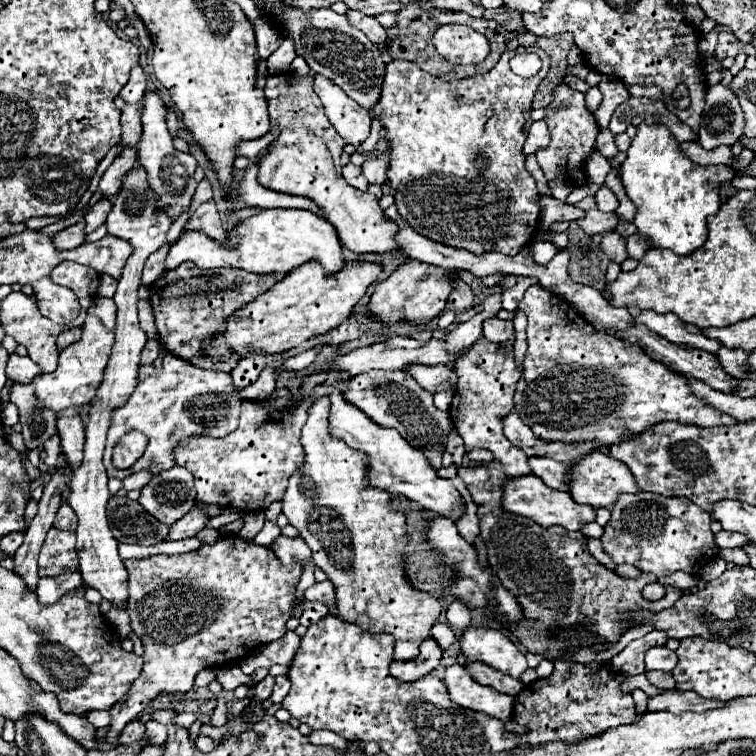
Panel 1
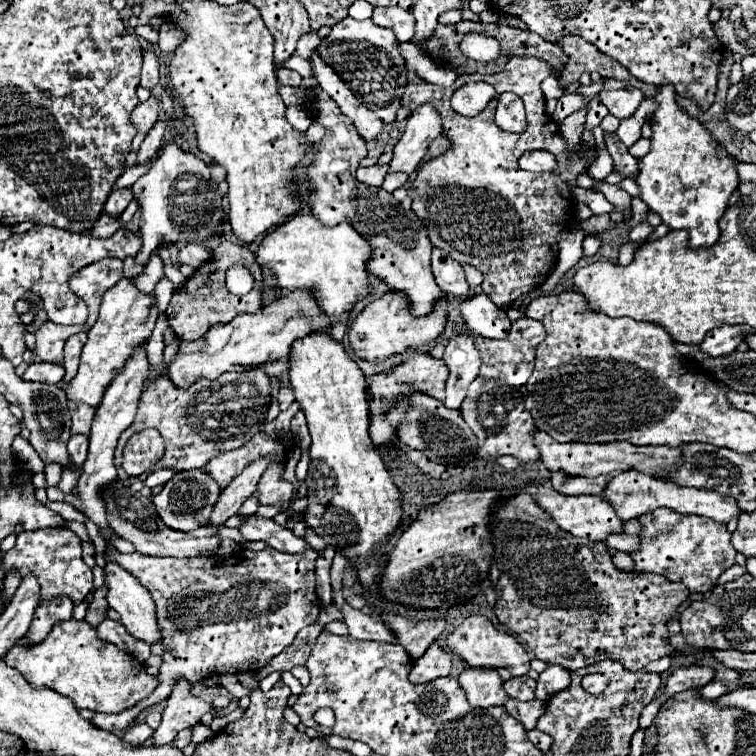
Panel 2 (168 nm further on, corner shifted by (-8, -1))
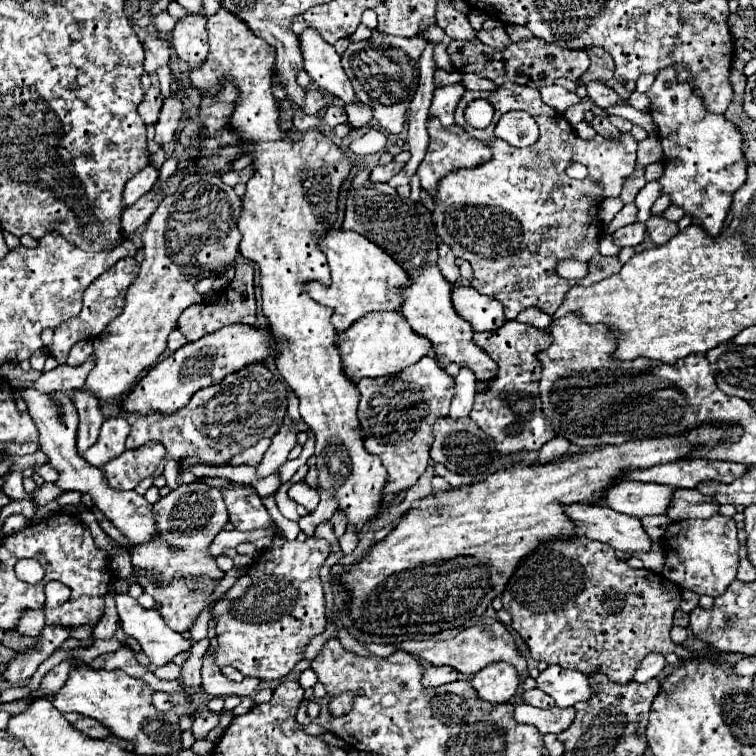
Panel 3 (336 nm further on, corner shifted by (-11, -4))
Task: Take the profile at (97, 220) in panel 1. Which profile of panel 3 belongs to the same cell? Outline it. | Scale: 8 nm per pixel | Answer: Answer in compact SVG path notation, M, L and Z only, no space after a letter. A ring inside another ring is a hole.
M148 164L144 170L140 170L128 184L126 184L126 190L124 190L124 200L128 206L132 206L136 202L136 198L144 196L146 192L152 190L152 186L156 184L160 176L160 170L152 164Z

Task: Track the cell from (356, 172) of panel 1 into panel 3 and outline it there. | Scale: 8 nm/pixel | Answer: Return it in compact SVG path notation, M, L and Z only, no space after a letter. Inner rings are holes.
M390 162L390 164L382 164L382 166L376 166L370 174L372 182L388 182L396 172L400 172L404 168L402 162Z

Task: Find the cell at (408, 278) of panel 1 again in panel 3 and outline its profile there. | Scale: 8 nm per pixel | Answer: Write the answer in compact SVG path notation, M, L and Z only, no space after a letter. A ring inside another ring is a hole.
M372 312L364 318L356 320L346 332L340 332L336 336L336 348L342 356L342 370L348 374L348 378L376 378L376 376L388 376L394 372L404 370L406 366L418 362L422 356L426 356L432 346L428 340L418 336L406 322L406 318L398 312Z

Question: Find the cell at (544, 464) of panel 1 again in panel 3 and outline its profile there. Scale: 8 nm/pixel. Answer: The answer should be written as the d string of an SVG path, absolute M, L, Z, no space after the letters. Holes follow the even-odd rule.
M622 480L606 490L602 502L612 510L642 518L650 514L664 514L664 510L668 510L668 502L672 500L672 490L678 488Z

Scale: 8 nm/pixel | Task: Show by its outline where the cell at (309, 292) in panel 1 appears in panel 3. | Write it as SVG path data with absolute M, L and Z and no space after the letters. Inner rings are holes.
M224 326L218 332L206 334L204 338L196 342L186 342L182 348L178 348L172 356L158 362L154 368L148 370L148 374L132 388L132 392L122 400L122 410L130 414L172 414L180 408L184 408L192 394L200 388L214 386L222 382L228 374L238 372L246 364L262 362L268 358L270 350L274 348L274 336L270 330L258 330L254 326Z

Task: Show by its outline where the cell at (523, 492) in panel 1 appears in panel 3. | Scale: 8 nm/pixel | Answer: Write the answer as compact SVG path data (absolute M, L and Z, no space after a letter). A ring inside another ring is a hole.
M572 504L572 506L566 506L564 510L566 510L568 518L576 524L578 532L584 534L590 540L610 544L614 550L622 550L622 552L628 552L628 554L646 552L646 550L652 548L652 540L644 532L642 522L636 516L628 516L628 514L622 514L622 512L616 512L608 506L598 506L598 504Z

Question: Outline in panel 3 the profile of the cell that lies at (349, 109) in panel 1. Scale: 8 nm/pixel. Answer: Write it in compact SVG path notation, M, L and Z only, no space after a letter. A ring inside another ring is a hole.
M306 28L298 40L304 58L304 72L312 78L312 82L326 92L336 94L340 100L354 104L354 88L342 70L340 56L334 46L328 44L316 28Z

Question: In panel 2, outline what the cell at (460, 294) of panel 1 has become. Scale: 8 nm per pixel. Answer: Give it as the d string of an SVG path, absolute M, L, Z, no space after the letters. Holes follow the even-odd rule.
M433 247L433 275L435 275L435 281L437 285L441 287L443 293L447 295L455 295L455 297L469 297L471 293L471 287L469 283L465 281L465 273L463 273L463 267L453 261L449 257L449 253L441 251L439 247Z

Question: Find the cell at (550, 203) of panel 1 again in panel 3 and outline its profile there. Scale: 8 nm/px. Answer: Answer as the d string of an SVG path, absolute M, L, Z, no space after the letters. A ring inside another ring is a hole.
M634 222L626 228L620 228L612 238L618 246L638 246L638 244L642 244L644 234L646 234L646 226L640 222Z

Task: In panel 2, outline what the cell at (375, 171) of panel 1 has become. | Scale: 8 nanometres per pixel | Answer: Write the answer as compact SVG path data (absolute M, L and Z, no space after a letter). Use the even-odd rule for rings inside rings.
M423 105L407 119L407 127L401 139L393 147L393 157L389 161L389 171L403 171L411 175L425 157L429 143L441 135L439 113L431 105Z

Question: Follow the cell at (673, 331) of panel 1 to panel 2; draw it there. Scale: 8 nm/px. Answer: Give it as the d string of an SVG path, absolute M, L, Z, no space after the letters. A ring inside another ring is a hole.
M723 325L723 327L717 327L717 329L713 329L705 335L699 349L703 353L711 355L711 357L729 355L743 341L743 335L751 333L751 331L755 331L755 329L751 329L749 325Z

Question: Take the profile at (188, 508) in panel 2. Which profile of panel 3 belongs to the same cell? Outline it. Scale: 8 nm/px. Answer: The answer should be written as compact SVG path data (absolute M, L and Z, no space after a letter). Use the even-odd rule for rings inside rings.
M198 482L180 484L176 490L154 504L152 514L156 514L156 530L160 530L160 538L156 542L148 542L146 546L134 546L128 550L132 556L132 566L138 568L138 572L150 572L158 584L186 578L192 590L196 588L192 580L198 576L208 576L212 580L224 578L224 572L216 566L216 560L208 550L216 534L224 530L228 522L226 504L218 488Z

